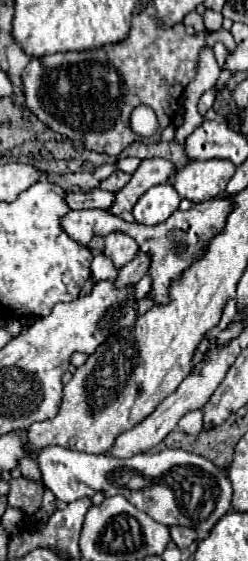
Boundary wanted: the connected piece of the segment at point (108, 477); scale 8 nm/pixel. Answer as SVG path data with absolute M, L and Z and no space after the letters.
M59 445L43 447L39 451L25 447L25 453L37 463L43 483L55 493L59 501L71 503L81 497L93 497L101 491L105 497L123 495L139 511L145 511L155 521L173 527L185 525L205 535L213 525L231 509L231 481L227 469L219 469L209 459L183 451L165 449L161 453L139 453L129 459L117 459L111 455L91 455L71 451Z

